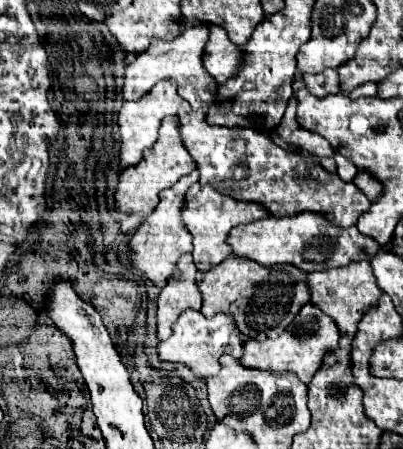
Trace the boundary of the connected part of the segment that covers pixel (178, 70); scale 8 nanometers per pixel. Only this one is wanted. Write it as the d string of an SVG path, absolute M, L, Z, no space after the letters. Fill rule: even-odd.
M190 20L186 30L176 36L170 42L164 40L154 40L150 42L148 50L136 56L126 68L126 78L124 78L124 100L138 100L142 98L158 80L174 80L178 84L178 94L190 102L194 110L210 110L212 106L218 104L218 82L206 74L206 68L202 66L202 50L206 46L208 38L208 24L202 24L198 20Z

